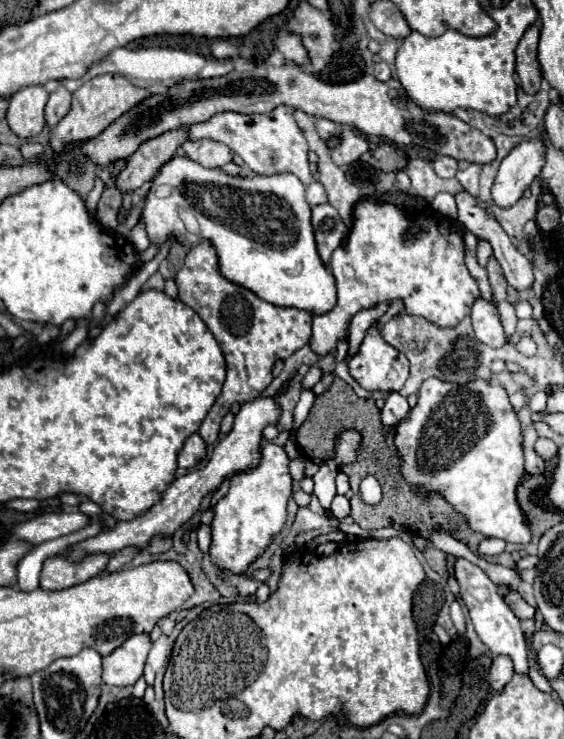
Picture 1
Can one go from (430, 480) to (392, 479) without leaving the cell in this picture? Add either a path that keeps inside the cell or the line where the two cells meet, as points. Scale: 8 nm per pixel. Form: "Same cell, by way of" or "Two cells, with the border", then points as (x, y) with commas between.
Two cells, with the border (395, 428), (394, 445), (400, 458), (400, 471), (408, 485), (416, 490)

